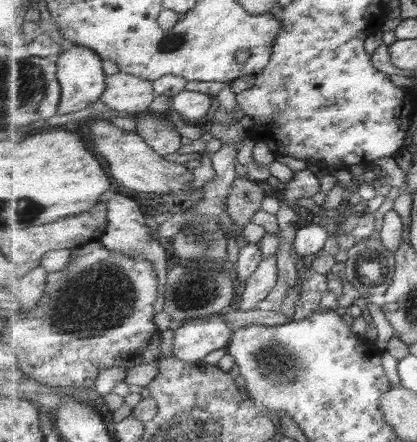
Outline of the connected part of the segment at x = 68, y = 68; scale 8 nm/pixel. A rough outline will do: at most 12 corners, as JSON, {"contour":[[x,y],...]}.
{"contour":[[68,44],[56,59],[57,114],[88,109],[107,90],[103,59]]}

